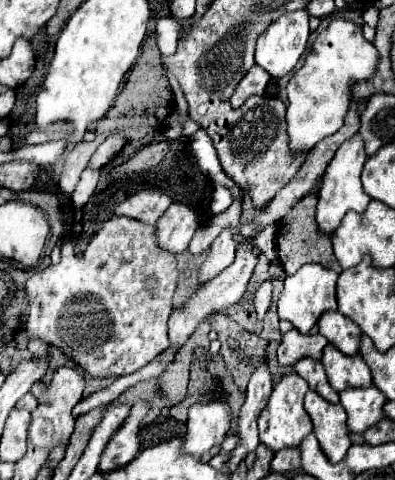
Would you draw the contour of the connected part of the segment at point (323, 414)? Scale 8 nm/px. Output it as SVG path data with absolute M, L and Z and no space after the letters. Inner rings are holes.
M314 390L306 392L304 408L314 424L314 434L320 442L322 452L330 462L340 462L350 448L350 436L346 428L346 412L340 404L322 400Z

